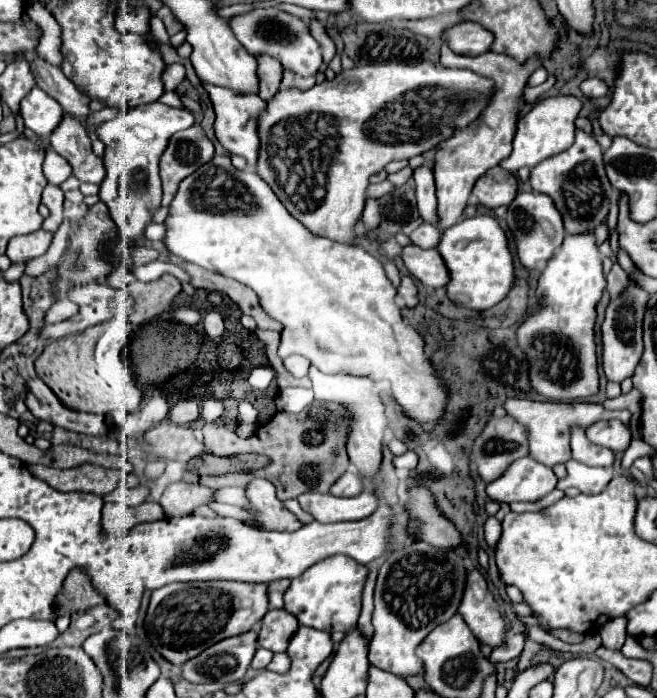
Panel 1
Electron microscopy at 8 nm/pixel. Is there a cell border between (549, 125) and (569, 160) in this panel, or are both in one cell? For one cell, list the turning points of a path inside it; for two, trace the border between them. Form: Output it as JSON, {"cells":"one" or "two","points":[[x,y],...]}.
{"cells":"two","points":[[530,169],[537,167],[537,164],[540,164],[543,160],[561,155],[561,152],[565,152],[567,148],[570,148],[576,138],[576,129]]}

